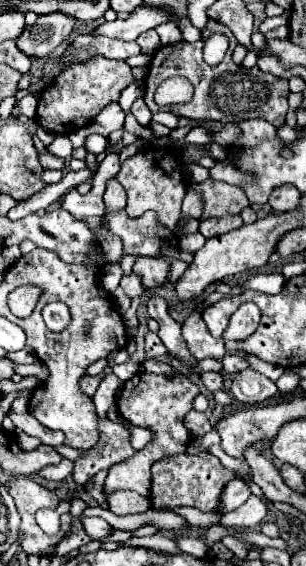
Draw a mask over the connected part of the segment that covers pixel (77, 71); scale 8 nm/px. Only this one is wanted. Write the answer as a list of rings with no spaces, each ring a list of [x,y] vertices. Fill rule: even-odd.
[[[95,56],[85,64],[75,64],[63,72],[55,80],[55,84],[47,86],[37,100],[37,122],[51,134],[71,134],[83,126],[87,126],[109,102],[117,100],[121,90],[133,84],[132,68],[122,60]]]

